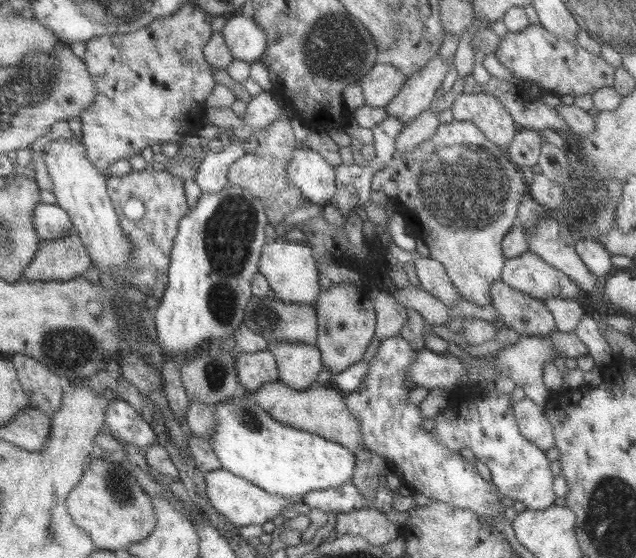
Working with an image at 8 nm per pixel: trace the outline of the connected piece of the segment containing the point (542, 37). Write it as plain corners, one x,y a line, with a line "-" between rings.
539,22
527,26
523,31
507,32
494,53
507,67
515,80
537,83
541,89
556,95
590,96
603,87
614,87
613,71
616,68
607,63
601,53
594,54
575,40
567,40
551,33

